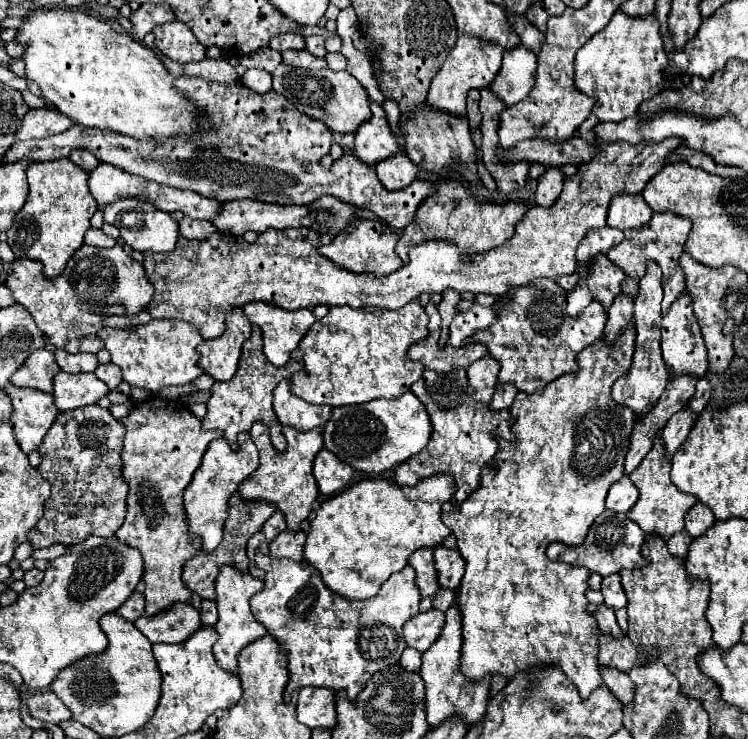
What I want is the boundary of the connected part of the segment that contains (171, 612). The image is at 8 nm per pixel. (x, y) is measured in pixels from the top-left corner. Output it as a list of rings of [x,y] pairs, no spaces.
[[[175,604],[163,614],[141,616],[135,626],[151,642],[183,642],[201,628],[201,620],[191,604]]]

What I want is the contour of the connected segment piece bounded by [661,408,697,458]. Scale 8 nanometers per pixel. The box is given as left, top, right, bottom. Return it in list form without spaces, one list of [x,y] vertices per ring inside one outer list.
[[[683,408],[679,412],[675,412],[669,422],[665,424],[661,436],[665,440],[665,456],[667,458],[673,458],[673,454],[677,452],[677,448],[685,442],[693,422],[695,422],[695,412],[691,412],[689,408]]]

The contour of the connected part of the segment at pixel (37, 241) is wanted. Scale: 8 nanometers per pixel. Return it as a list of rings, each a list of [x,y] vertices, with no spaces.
[[[69,158],[53,162],[31,162],[27,168],[29,196],[15,218],[13,228],[7,232],[7,242],[15,250],[17,258],[27,256],[31,260],[43,262],[43,274],[55,278],[65,270],[71,254],[83,244],[85,232],[91,228],[89,220],[97,212],[95,198],[87,186],[87,172]]]

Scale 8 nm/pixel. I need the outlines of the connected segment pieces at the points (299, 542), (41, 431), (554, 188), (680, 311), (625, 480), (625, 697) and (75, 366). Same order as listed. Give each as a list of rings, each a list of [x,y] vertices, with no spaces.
[[[283,530],[275,540],[271,540],[269,544],[269,550],[271,550],[271,556],[285,556],[285,558],[291,558],[291,560],[301,560],[303,558],[303,546],[305,546],[305,540],[307,540],[307,530]]]
[[[9,384],[5,388],[11,398],[11,426],[15,432],[15,440],[25,454],[37,450],[43,436],[51,428],[59,410],[53,404],[53,396],[47,392],[39,392],[33,388],[17,388]]]
[[[547,168],[543,176],[539,176],[539,186],[535,192],[535,204],[537,206],[553,206],[553,202],[559,198],[563,190],[565,174],[559,168]]]
[[[687,290],[683,294],[679,294],[679,298],[671,304],[671,308],[667,312],[663,312],[661,334],[663,334],[663,340],[661,340],[663,360],[665,360],[671,376],[691,374],[691,376],[703,378],[707,372],[707,350],[705,350],[705,342],[703,342],[699,324],[695,320],[695,314],[691,308],[691,296],[687,294]]]
[[[623,476],[615,484],[611,484],[607,494],[607,508],[613,512],[629,512],[629,508],[637,502],[639,492],[635,484],[631,484],[629,476]]]
[[[601,668],[601,678],[603,682],[613,690],[613,694],[627,706],[633,702],[635,696],[635,684],[631,682],[631,678],[615,668]]]
[[[55,350],[57,364],[61,366],[63,372],[69,374],[81,374],[81,372],[95,372],[99,366],[95,354],[69,354],[65,350]]]

